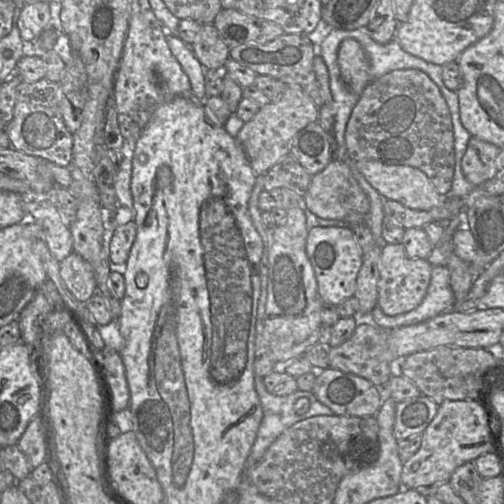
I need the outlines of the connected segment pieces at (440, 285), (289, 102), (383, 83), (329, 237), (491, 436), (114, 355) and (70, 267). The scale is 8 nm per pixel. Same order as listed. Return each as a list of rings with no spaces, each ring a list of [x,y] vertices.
[[[447,266],[433,267],[431,280],[421,304],[407,312],[396,316],[384,314],[378,307],[372,312],[354,317],[357,324],[367,323],[386,329],[422,323],[435,316],[453,310],[454,295],[450,286],[450,270]]]
[[[287,86],[282,97],[261,107],[252,119],[245,122],[237,142],[244,150],[256,175],[264,175],[283,157],[290,155],[291,143],[296,134],[319,119],[319,108],[300,86]]]
[[[393,70],[372,79],[351,112],[343,143],[347,161],[378,161],[417,168],[428,176],[439,194],[447,195],[451,189],[456,168],[452,118],[439,87],[420,70]]]
[[[312,227],[306,240],[306,253],[313,266],[318,295],[325,306],[336,306],[354,296],[364,251],[350,227]]]
[[[485,397],[443,401],[435,417],[422,433],[420,448],[403,463],[400,490],[448,482],[457,467],[474,462],[479,456],[497,449],[501,449],[499,432]]]
[[[105,347],[103,350],[97,351],[97,357],[104,368],[113,394],[114,412],[127,409],[130,393],[120,353]]]
[[[75,252],[60,262],[59,276],[64,287],[82,303],[98,291],[93,267]]]

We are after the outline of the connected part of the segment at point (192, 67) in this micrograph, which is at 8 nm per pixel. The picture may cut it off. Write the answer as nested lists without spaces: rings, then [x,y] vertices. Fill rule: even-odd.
[[[167,33],[168,46],[181,65],[183,71],[189,78],[191,85],[191,94],[196,98],[205,100],[207,95],[205,92],[205,71],[190,45],[185,43],[179,36]]]

